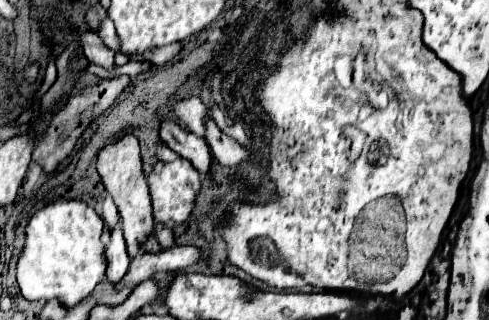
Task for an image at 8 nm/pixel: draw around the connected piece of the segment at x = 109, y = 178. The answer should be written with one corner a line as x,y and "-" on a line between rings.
124,135
112,145
106,145
98,155
98,173
102,177
102,183
106,191
112,195
114,203
118,205
120,219
122,219
122,231
128,245
128,255
140,255
142,243
154,233
154,215
152,215
152,199
148,191
146,177
142,173
142,161
140,161
140,147
138,139
134,135

